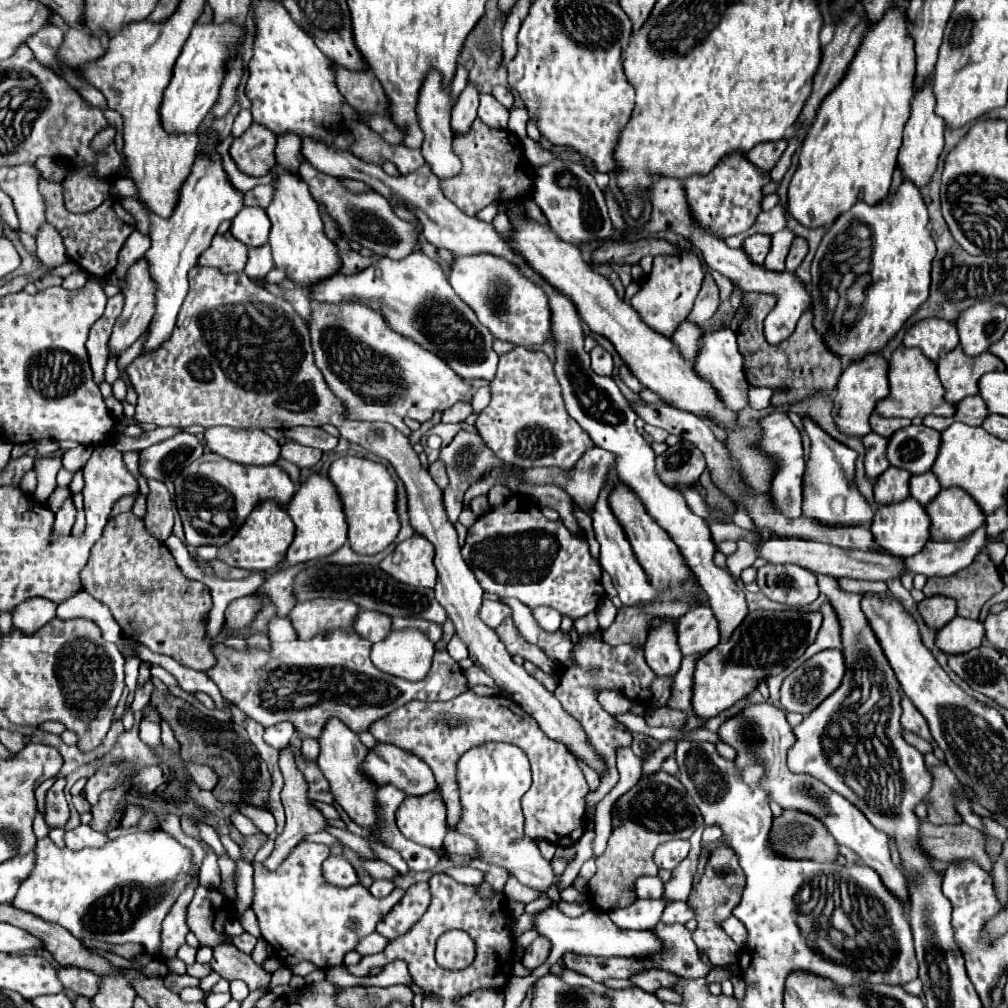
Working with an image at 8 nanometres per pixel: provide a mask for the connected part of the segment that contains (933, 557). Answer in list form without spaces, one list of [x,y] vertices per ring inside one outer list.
[[[978,528],[974,534],[960,542],[934,542],[930,540],[918,554],[904,558],[904,570],[924,576],[952,576],[954,572],[970,566],[978,550],[986,542],[986,528]]]

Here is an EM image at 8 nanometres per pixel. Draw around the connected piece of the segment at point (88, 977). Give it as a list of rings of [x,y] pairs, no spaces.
[[[60,968],[58,978],[62,980],[64,988],[74,990],[80,996],[94,998],[100,990],[100,978],[96,974],[90,974],[88,970],[70,970],[70,968]]]

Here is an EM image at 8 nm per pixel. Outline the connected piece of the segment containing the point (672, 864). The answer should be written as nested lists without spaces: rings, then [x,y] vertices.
[[[688,840],[664,842],[654,852],[654,862],[656,862],[658,868],[664,868],[664,870],[672,872],[688,856],[688,852],[690,852],[690,842]]]

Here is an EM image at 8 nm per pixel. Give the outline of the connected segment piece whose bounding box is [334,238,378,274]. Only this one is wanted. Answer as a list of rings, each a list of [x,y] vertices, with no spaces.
[[[346,238],[342,240],[334,240],[336,248],[338,248],[338,256],[340,256],[340,272],[344,274],[354,274],[358,270],[364,270],[366,266],[370,266],[374,260],[378,260],[378,256],[372,256],[372,258],[362,258],[358,252],[352,252],[350,250],[350,244]]]

